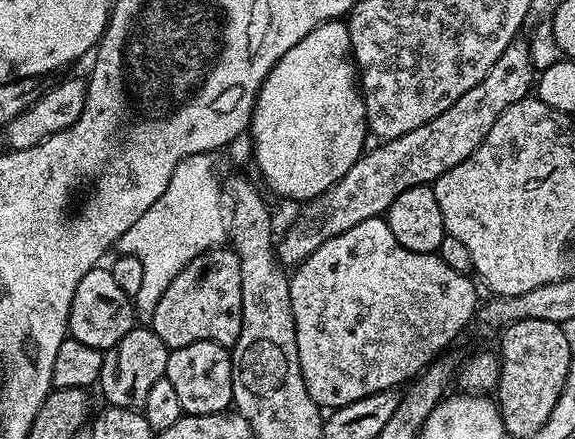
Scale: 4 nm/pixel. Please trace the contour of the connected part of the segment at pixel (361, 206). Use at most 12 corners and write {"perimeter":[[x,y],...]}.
{"perimeter":[[515,38],[444,114],[362,157],[277,241],[279,264],[433,185],[527,99]]}

